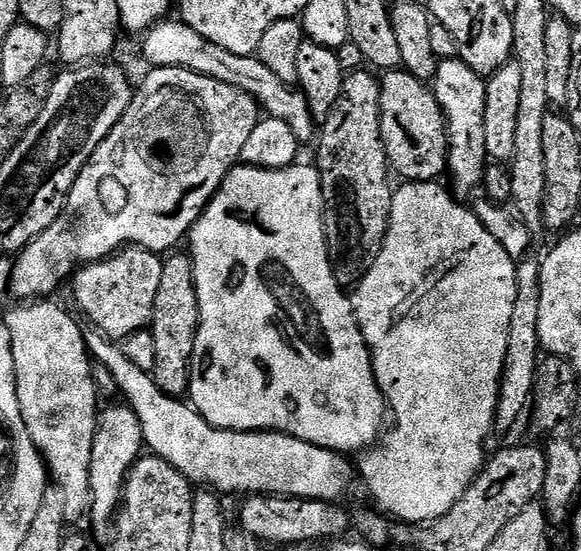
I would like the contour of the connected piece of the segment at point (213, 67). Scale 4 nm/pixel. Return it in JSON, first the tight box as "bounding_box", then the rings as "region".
{"bounding_box":[141,21,317,145],"region":[[[163,21],[152,27],[141,39],[143,55],[151,62],[152,68],[185,69],[209,77],[216,83],[235,87],[238,91],[244,91],[250,99],[255,100],[270,118],[285,121],[285,125],[289,125],[289,129],[293,129],[293,137],[297,137],[300,144],[307,145],[310,139],[312,142],[316,138],[317,123],[307,109],[307,102],[302,91],[280,82],[275,74],[255,55],[234,55],[213,45],[205,37],[201,37],[201,33],[197,33],[197,29],[193,29],[185,22],[167,22]]]}

